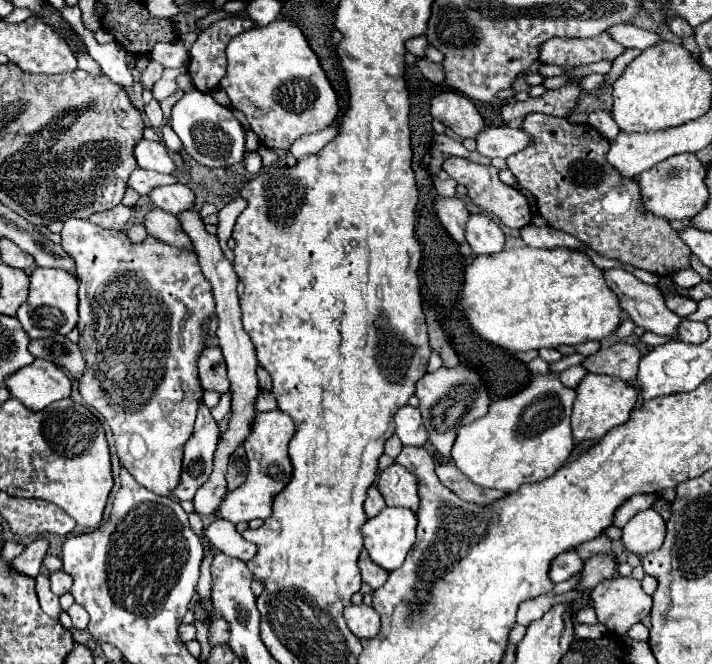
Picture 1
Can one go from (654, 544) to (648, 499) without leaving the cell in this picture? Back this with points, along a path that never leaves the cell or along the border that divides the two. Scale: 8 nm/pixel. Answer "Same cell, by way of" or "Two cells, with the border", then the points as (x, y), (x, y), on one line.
Two cells, with the border (621, 529), (634, 516), (636, 516), (638, 512), (649, 510), (652, 507)

